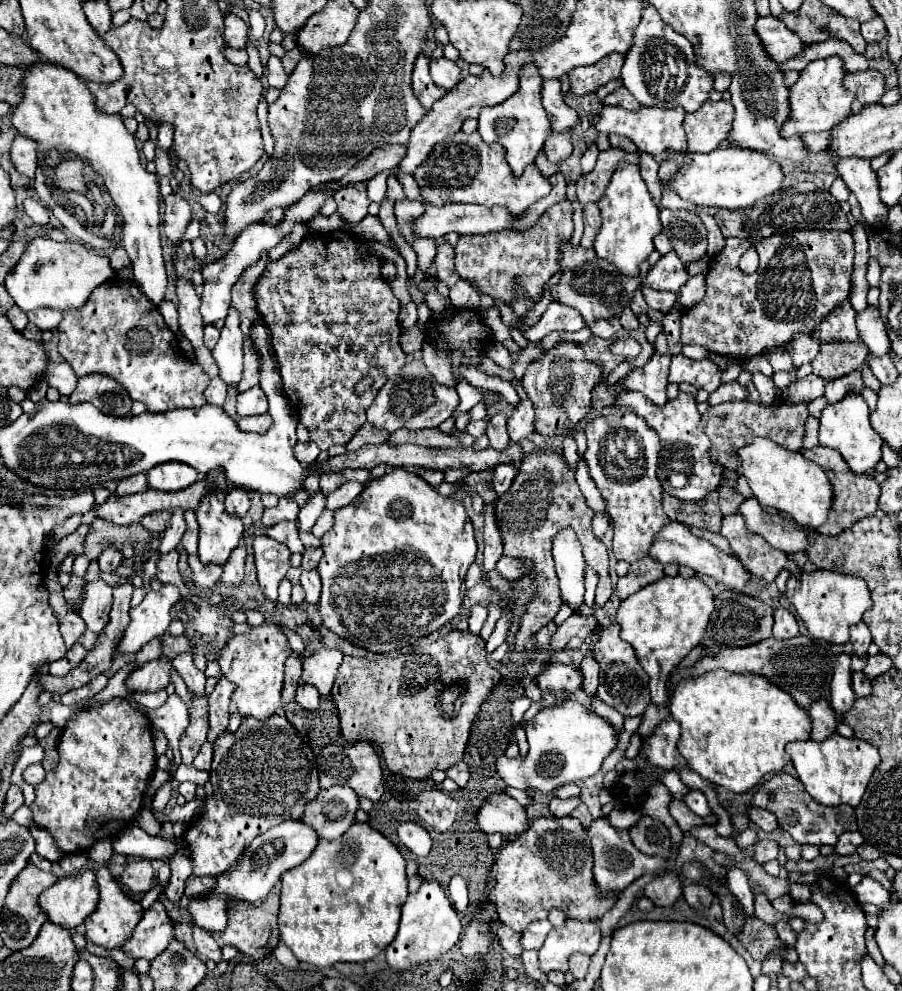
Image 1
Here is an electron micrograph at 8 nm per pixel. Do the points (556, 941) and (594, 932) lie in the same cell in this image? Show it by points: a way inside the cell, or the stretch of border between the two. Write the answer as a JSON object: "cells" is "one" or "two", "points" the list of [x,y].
{"cells":"one","points":[[575,941]]}

